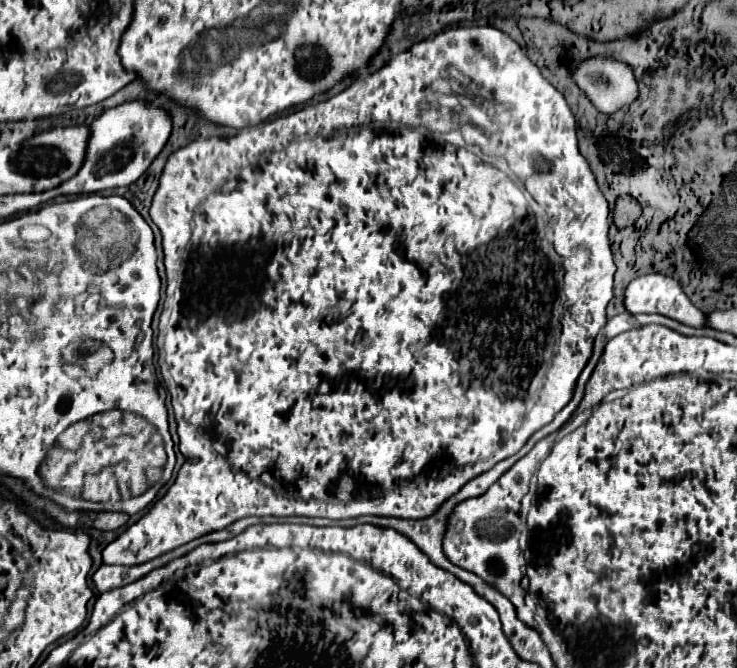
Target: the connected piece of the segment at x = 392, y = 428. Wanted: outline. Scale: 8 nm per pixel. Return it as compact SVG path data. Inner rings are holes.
M493 26L453 28L447 32L441 32L429 40L413 44L407 52L401 52L399 56L389 60L381 70L377 70L365 78L357 78L349 88L345 88L343 92L339 92L337 96L333 96L325 102L305 106L303 110L297 110L291 116L279 116L273 122L265 122L263 126L249 128L245 132L239 132L237 136L197 138L195 142L175 150L169 156L163 172L161 172L159 188L153 196L149 214L151 214L153 222L159 226L161 236L163 236L163 252L165 252L165 268L167 268L165 306L171 308L161 314L158 325L159 335L156 346L161 351L159 366L163 380L167 382L166 390L171 396L178 425L179 450L187 460L181 466L173 486L167 490L167 494L159 502L153 504L149 514L145 514L141 520L137 520L133 526L129 526L117 540L113 540L103 550L105 564L133 566L133 564L147 562L151 558L165 554L165 552L171 552L173 548L177 548L181 544L187 544L189 540L195 540L203 534L221 530L245 516L323 516L323 518L331 518L331 520L357 518L357 516L365 516L365 514L397 516L397 518L411 518L411 520L433 516L439 510L439 504L443 504L455 492L459 492L459 488L463 488L463 484L467 484L469 480L477 478L479 474L491 470L497 462L519 452L531 434L535 434L539 428L549 424L555 418L555 414L563 406L567 406L567 402L571 400L571 396L575 392L577 378L579 378L581 370L585 368L587 360L591 358L593 340L599 334L599 330L607 324L605 308L607 308L609 300L613 298L615 262L613 262L609 238L607 238L609 204L607 204L603 192L599 190L597 180L595 180L587 160L581 156L581 152L577 148L575 116L569 110L565 98L541 76L539 68L525 56L525 52L519 48L519 44ZM459 66L467 66L467 76L459 74L459 70L461 70Z

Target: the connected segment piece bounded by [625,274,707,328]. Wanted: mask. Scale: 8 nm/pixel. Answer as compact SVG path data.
M647 274L647 276L635 278L625 290L625 308L631 314L663 314L693 328L707 326L707 316L697 306L691 304L691 300L681 290L679 282L663 274Z

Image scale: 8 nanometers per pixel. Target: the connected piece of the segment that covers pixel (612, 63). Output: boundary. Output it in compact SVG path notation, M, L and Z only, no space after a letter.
M593 56L593 58L585 58L579 64L575 64L573 82L589 98L589 102L603 114L615 114L627 104L633 104L639 96L633 68L611 56Z

